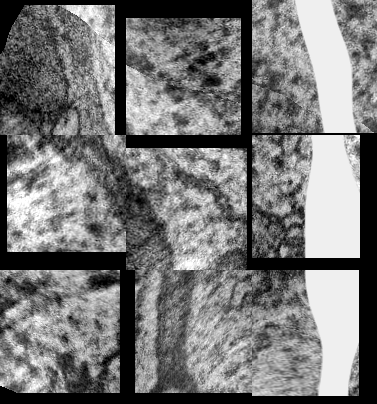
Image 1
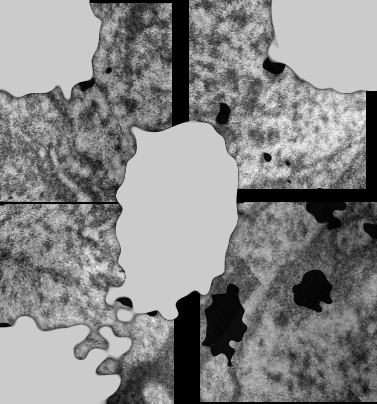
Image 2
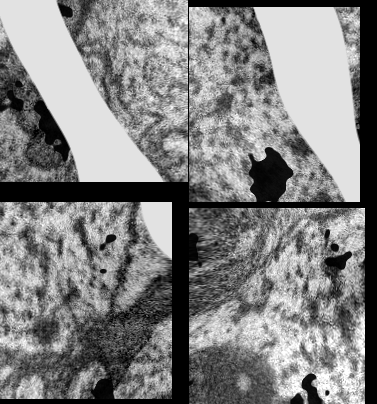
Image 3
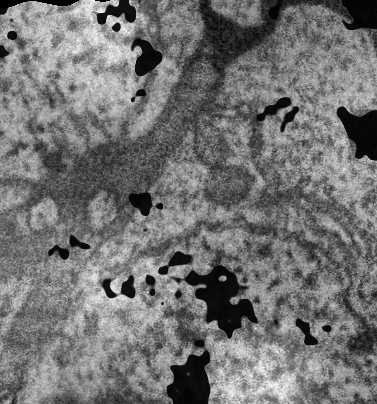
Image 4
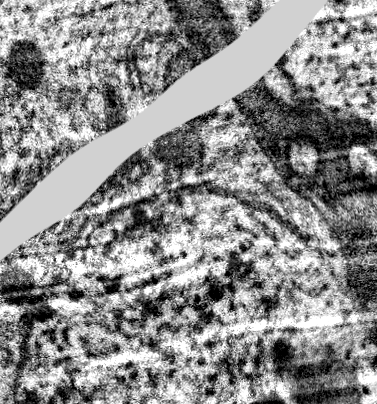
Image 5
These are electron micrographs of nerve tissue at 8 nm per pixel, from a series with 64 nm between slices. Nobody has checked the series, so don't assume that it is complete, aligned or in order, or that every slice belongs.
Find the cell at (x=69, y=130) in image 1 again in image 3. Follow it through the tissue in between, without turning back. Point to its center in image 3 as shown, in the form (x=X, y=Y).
(x=29, y=391)

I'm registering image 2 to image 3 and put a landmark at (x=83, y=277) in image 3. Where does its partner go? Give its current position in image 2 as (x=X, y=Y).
(x=333, y=356)

